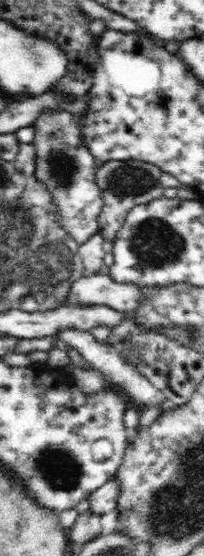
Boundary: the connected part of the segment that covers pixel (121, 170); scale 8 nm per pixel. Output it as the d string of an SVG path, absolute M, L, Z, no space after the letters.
M108 161L100 163L96 173L96 186L102 191L104 206L98 217L98 233L105 240L113 240L124 225L127 214L138 205L163 197L164 186L160 183L162 170L156 165L140 161Z

